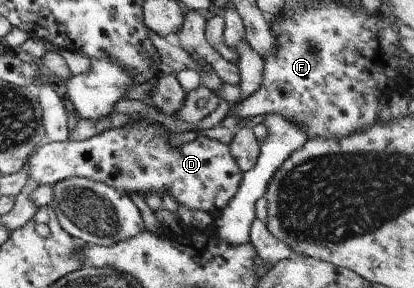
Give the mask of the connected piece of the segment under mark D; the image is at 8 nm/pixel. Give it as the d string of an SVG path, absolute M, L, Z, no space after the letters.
M132 113L132 125L108 128L81 141L43 142L27 157L29 184L40 186L55 184L71 177L85 177L141 198L148 192L158 197L169 194L177 204L199 210L214 217L222 211L238 191L242 172L228 145L206 136L171 147L168 139L172 133L156 122Z

